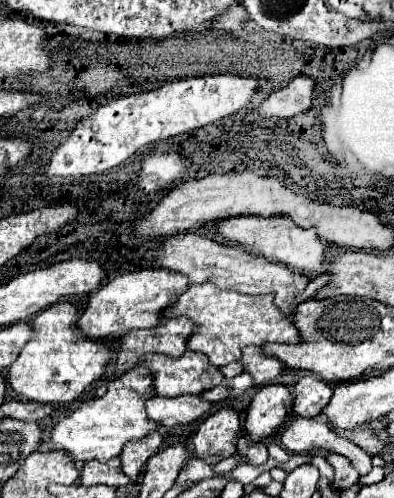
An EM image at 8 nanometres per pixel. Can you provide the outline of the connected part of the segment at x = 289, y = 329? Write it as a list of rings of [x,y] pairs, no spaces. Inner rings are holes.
[[[208,282],[198,286],[192,284],[176,304],[162,312],[162,316],[186,316],[194,320],[194,332],[188,338],[188,350],[206,354],[212,366],[224,366],[240,360],[240,350],[248,344],[262,346],[266,342],[298,342],[296,326],[278,310],[278,306],[274,306],[272,300],[274,296],[246,296]]]

